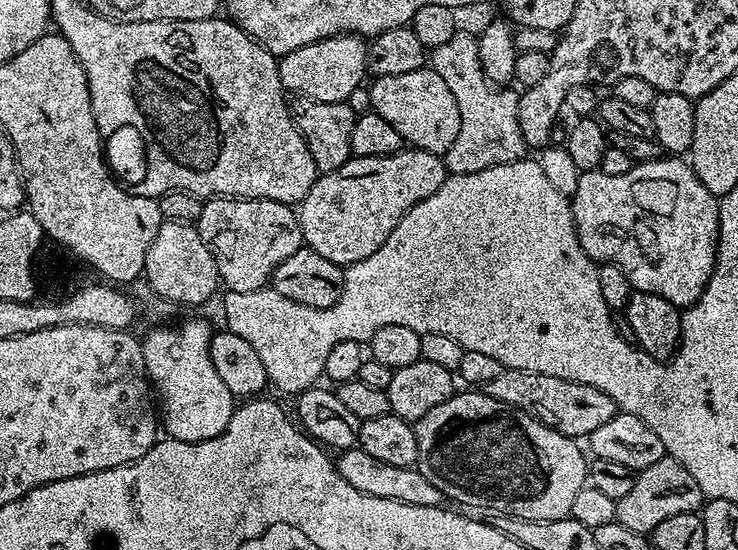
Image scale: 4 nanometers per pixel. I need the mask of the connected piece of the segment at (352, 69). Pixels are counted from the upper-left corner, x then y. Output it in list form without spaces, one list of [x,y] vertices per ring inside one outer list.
[[[353,34],[331,36],[310,46],[302,46],[302,50],[294,50],[290,54],[279,57],[280,77],[285,93],[296,98],[318,102],[346,102],[350,94],[365,83],[368,71],[367,53],[367,43]]]

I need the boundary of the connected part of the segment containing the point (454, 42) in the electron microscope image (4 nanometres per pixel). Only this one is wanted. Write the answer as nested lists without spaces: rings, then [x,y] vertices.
[[[464,28],[457,29],[454,37],[445,45],[431,49],[428,64],[438,74],[438,78],[450,86],[454,102],[458,102],[458,138],[454,138],[454,146],[450,146],[450,150],[442,153],[444,166],[451,175],[474,174],[490,166],[525,159],[526,145],[518,126],[520,98],[517,89],[491,84],[486,74],[482,74],[477,37],[474,34],[472,36]]]

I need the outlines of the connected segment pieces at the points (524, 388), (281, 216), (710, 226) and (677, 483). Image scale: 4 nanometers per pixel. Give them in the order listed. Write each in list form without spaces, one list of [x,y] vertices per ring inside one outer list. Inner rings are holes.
[[[513,368],[505,369],[493,381],[484,384],[482,390],[488,397],[493,397],[508,407],[520,409],[575,440],[586,438],[603,423],[616,416],[618,411],[614,400],[594,386]]]
[[[205,199],[195,226],[216,256],[220,284],[229,292],[265,287],[281,262],[305,247],[297,209],[273,200]]]
[[[680,158],[664,159],[668,160],[648,160],[645,164],[637,163],[619,178],[604,174],[600,169],[581,172],[578,178],[578,190],[571,196],[570,203],[572,205],[572,217],[576,223],[578,242],[582,246],[582,250],[586,250],[586,254],[591,260],[600,264],[618,266],[618,270],[622,270],[622,274],[626,274],[626,278],[631,282],[635,291],[658,294],[658,298],[666,298],[666,302],[670,302],[675,308],[683,310],[698,302],[698,298],[704,293],[704,287],[707,286],[708,280],[712,277],[713,270],[716,269],[716,247],[720,237],[720,202],[717,197],[710,194],[710,190],[706,190],[706,186],[702,186],[702,182],[698,182],[698,178],[692,173],[691,163],[684,161],[683,164],[680,161],[683,159]]]
[[[665,458],[636,472],[634,487],[616,502],[615,520],[626,526],[626,530],[651,534],[654,526],[660,525],[664,519],[671,518],[673,514],[700,512],[705,503],[702,486],[694,482],[690,470],[676,460]]]

